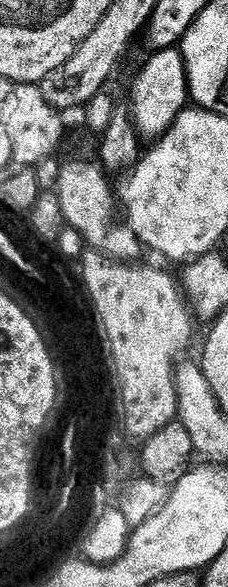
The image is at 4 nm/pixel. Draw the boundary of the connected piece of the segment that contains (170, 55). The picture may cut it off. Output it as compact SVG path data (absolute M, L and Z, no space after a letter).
M182 49L156 50L150 56L152 58L140 68L139 75L131 86L129 113L140 135L144 139L155 140L166 134L177 116L188 109L189 91Z

